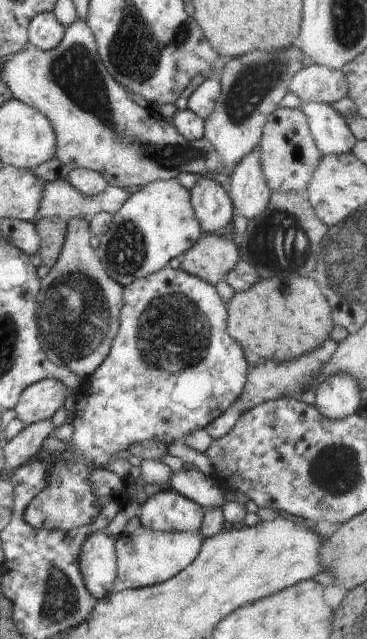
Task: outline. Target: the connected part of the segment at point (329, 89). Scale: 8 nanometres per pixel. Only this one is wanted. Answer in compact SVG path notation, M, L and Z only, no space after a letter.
M314 64L305 66L292 75L289 90L300 97L304 103L332 104L347 96L349 86L341 69Z

